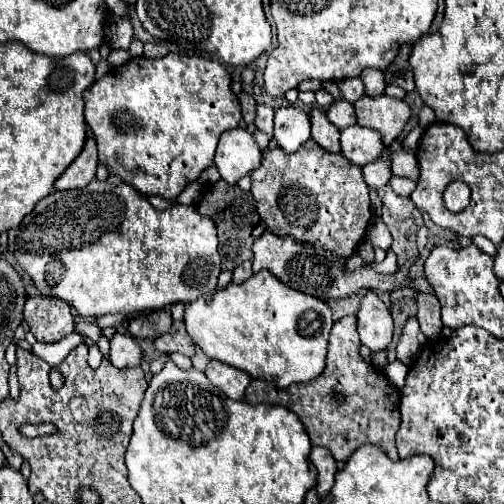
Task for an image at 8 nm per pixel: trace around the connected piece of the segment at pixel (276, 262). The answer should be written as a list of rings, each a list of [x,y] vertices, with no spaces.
[[[268,230],[254,242],[252,252],[254,252],[254,258],[252,258],[254,272],[268,270],[280,282],[284,282],[286,286],[290,286],[294,290],[300,290],[300,292],[306,292],[310,296],[316,296],[320,300],[342,298],[346,294],[352,294],[352,292],[360,290],[360,288],[380,290],[380,292],[390,292],[390,290],[396,290],[396,288],[412,288],[412,290],[428,290],[428,294],[434,294],[434,290],[432,290],[432,286],[428,286],[426,278],[410,280],[410,276],[408,276],[409,267],[417,260],[417,255],[410,258],[404,268],[394,272],[394,274],[378,274],[378,272],[374,272],[370,268],[354,272],[354,274],[348,274],[348,272],[344,272],[344,262],[346,262],[344,258],[340,258],[336,254],[330,254],[330,252],[326,252],[322,248],[316,248],[312,244],[288,238],[288,236],[278,238]]]

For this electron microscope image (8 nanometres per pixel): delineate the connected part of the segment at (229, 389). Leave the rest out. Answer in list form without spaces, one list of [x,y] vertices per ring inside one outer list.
[[[210,360],[206,368],[206,378],[218,386],[228,398],[242,400],[244,390],[250,384],[250,376],[238,368],[232,368],[228,364],[222,364],[220,360]]]

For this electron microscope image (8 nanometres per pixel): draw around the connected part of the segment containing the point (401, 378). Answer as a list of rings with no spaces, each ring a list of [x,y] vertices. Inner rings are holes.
[[[400,360],[390,362],[384,370],[388,381],[396,388],[401,389],[405,385],[406,376],[408,374],[408,366],[404,366]]]

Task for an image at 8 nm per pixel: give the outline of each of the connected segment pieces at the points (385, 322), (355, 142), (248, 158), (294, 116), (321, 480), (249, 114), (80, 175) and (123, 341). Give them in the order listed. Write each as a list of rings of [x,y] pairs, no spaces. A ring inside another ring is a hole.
[[[368,292],[358,310],[358,334],[360,342],[368,346],[372,352],[386,350],[392,342],[392,316],[384,302]]]
[[[358,124],[340,130],[340,144],[342,154],[348,158],[348,162],[356,166],[366,166],[368,162],[374,162],[384,150],[382,136],[376,130]]]
[[[234,128],[220,136],[214,162],[222,180],[236,184],[260,166],[260,148],[246,128]]]
[[[282,106],[274,114],[274,138],[278,146],[294,154],[311,137],[308,115],[299,107]]]
[[[318,446],[312,448],[310,460],[318,470],[318,486],[316,486],[318,498],[324,500],[326,494],[330,494],[330,488],[334,486],[338,464],[336,464],[336,460],[332,458],[332,454],[326,448],[318,448]]]
[[[240,92],[238,100],[240,100],[240,106],[242,106],[242,122],[252,124],[254,116],[256,116],[256,100],[246,92]]]
[[[90,136],[84,144],[82,154],[54,184],[56,190],[72,190],[72,188],[82,188],[90,184],[96,178],[96,166],[98,166],[98,150],[96,150],[94,136]]]
[[[116,334],[112,340],[112,364],[116,368],[132,368],[132,366],[140,366],[142,362],[142,356],[144,356],[144,350],[140,348],[140,344],[128,336],[128,334]]]

